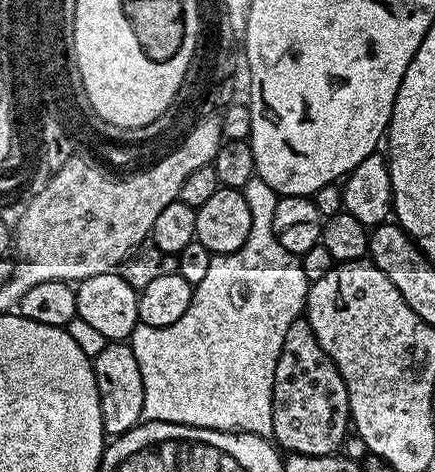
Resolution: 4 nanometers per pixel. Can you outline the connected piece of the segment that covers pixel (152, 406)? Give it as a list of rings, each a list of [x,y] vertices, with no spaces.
[[[254,177],[242,188],[245,204],[249,204],[249,216],[253,216],[253,224],[249,224],[249,236],[237,252],[217,254],[209,260],[209,272],[201,279],[201,284],[194,286],[191,292],[191,303],[185,311],[185,316],[177,320],[177,324],[169,324],[165,328],[149,328],[142,324],[135,327],[131,333],[129,344],[133,348],[133,356],[137,356],[137,368],[141,368],[141,384],[145,384],[145,404],[143,418],[149,422],[168,422],[169,424],[185,424],[193,428],[209,428],[234,434],[256,434],[270,439],[273,435],[273,376],[277,372],[277,360],[281,356],[281,344],[285,344],[285,332],[289,332],[289,324],[297,320],[307,305],[309,283],[305,276],[305,268],[300,255],[285,252],[273,232],[273,211],[277,209],[280,195],[275,193],[265,180]]]

